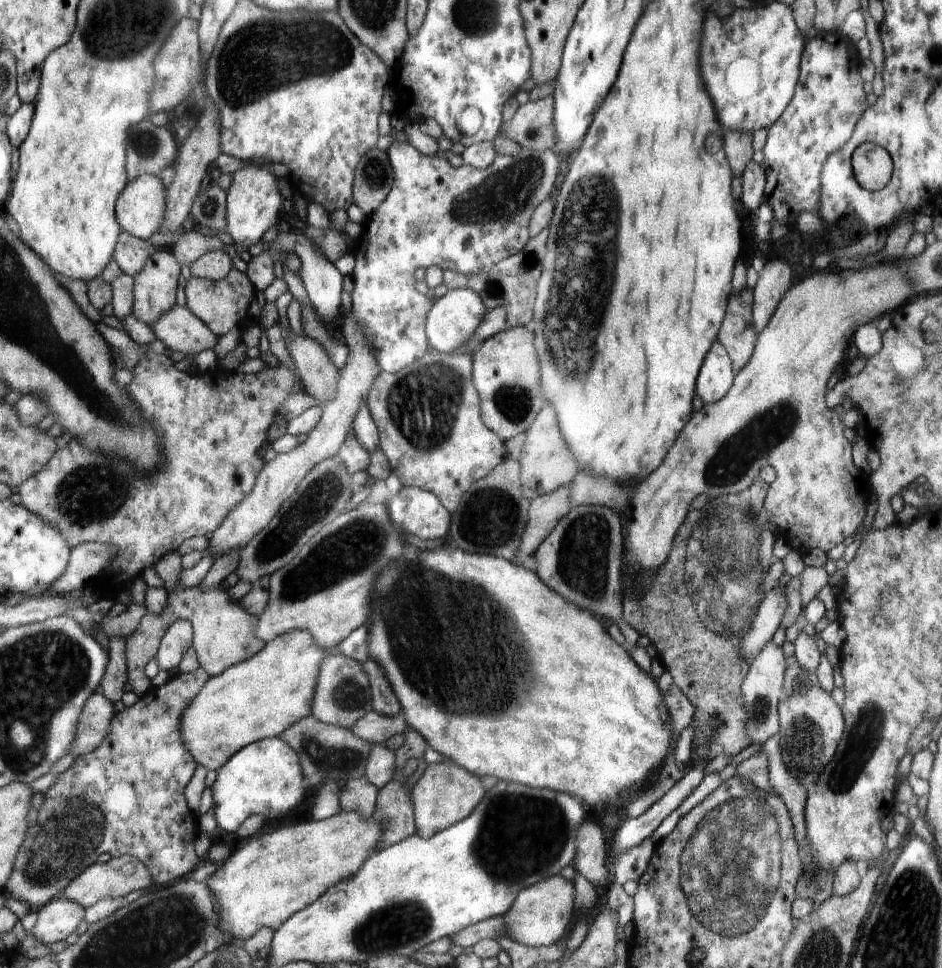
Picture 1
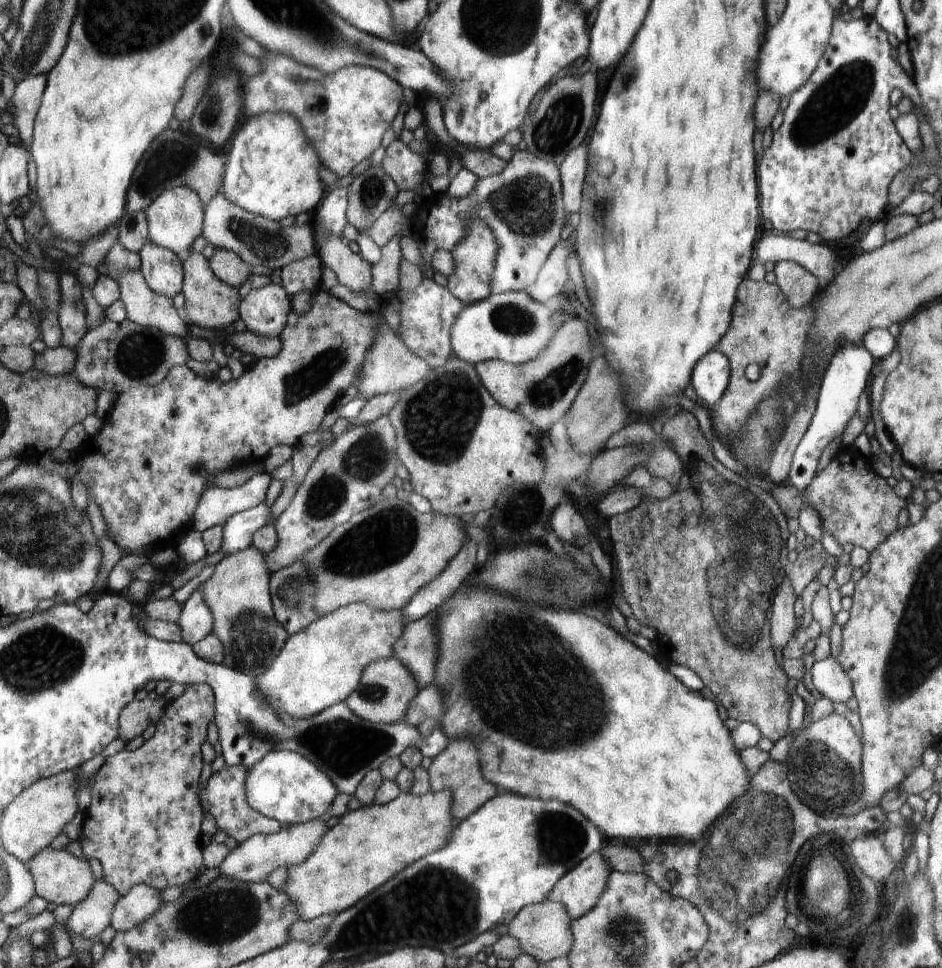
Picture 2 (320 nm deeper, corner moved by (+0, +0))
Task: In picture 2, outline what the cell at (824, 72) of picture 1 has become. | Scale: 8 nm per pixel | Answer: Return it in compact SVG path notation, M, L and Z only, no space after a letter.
M837 15L832 25L832 32L825 53L817 64L816 70L810 75L810 78L802 85L794 94L791 94L791 101L784 111L783 122L778 130L774 131L772 144L770 148L764 152L760 164L758 164L758 192L760 192L760 212L762 212L762 220L770 220L773 228L790 234L794 230L806 230L806 232L814 232L820 236L823 243L840 246L836 244L838 240L842 240L844 236L856 232L862 220L879 221L887 215L889 206L888 189L897 172L906 168L913 159L904 140L896 127L894 121L888 113L890 108L890 96L896 89L901 90L906 96L918 96L918 89L915 82L910 84L910 78L900 66L900 63L890 54L890 43L888 43L888 35L886 31L878 24L878 21L872 17L865 16L863 18L851 19L850 21L842 21Z

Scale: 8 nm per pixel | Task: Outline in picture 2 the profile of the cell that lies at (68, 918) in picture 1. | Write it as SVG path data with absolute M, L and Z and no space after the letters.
M98 880L89 896L73 906L67 918L68 932L91 939L111 926L114 907L122 894L109 882Z

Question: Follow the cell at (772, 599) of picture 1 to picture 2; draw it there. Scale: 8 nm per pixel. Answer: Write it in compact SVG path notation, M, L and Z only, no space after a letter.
M815 541L810 548L804 548L798 553L793 564L786 567L786 579L791 582L795 595L800 596L809 582L819 575L826 564L827 552L820 541Z

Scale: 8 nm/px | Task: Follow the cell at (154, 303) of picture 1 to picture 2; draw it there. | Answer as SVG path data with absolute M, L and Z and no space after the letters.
M148 240L140 249L141 273L158 294L173 298L182 286L182 264L174 251Z

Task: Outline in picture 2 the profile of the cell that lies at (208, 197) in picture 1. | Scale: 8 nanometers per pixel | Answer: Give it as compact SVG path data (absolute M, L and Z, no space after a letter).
M217 194L205 208L205 230L207 241L218 249L234 251L247 263L263 264L269 269L281 270L294 261L316 255L316 244L310 223L282 227L278 221L258 216L231 203L223 194Z

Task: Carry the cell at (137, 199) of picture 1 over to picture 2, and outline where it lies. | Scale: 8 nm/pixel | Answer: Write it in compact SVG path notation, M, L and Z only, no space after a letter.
M176 187L157 196L143 211L147 216L149 240L176 254L188 255L202 230L202 204L198 193L190 187Z

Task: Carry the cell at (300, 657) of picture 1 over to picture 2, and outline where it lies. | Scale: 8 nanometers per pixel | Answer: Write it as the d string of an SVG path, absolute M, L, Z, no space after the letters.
M359 602L333 610L288 638L270 668L256 677L257 687L276 714L279 714L278 708L282 708L294 720L314 717L324 709L345 701L360 684L362 673L372 661L394 657L393 650L405 626L402 611L398 609L377 609L374 605Z

